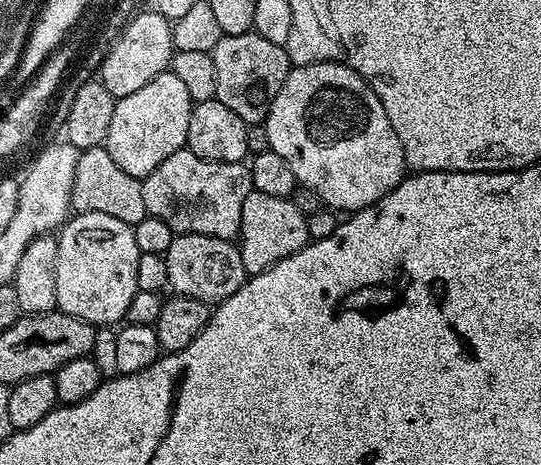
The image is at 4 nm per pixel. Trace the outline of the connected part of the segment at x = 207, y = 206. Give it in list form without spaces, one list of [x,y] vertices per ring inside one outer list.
[[[186,147],[178,149],[157,171],[142,178],[145,207],[150,216],[169,223],[177,233],[200,233],[235,241],[241,227],[241,203],[252,193],[251,171],[244,162],[217,163],[193,155]]]

